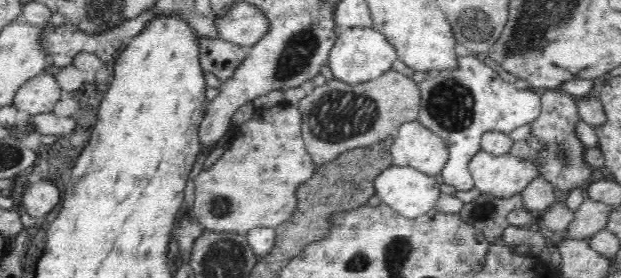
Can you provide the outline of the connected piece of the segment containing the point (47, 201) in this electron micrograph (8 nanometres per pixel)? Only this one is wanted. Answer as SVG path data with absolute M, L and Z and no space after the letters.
M30 178L26 191L21 197L21 205L29 217L43 217L55 209L60 200L55 183L43 179Z

